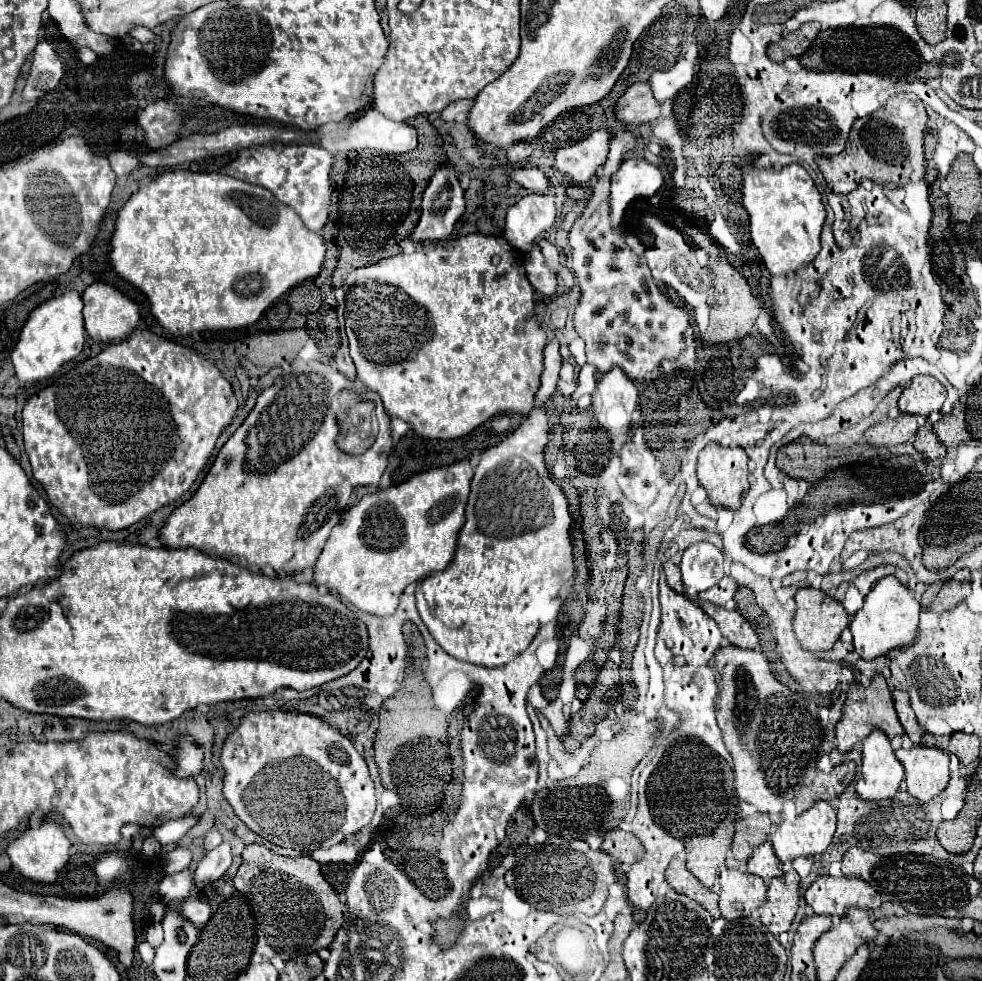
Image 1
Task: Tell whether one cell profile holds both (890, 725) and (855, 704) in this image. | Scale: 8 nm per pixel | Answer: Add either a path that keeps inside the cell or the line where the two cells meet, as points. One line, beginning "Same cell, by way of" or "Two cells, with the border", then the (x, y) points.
Same cell, by way of (858, 711)

